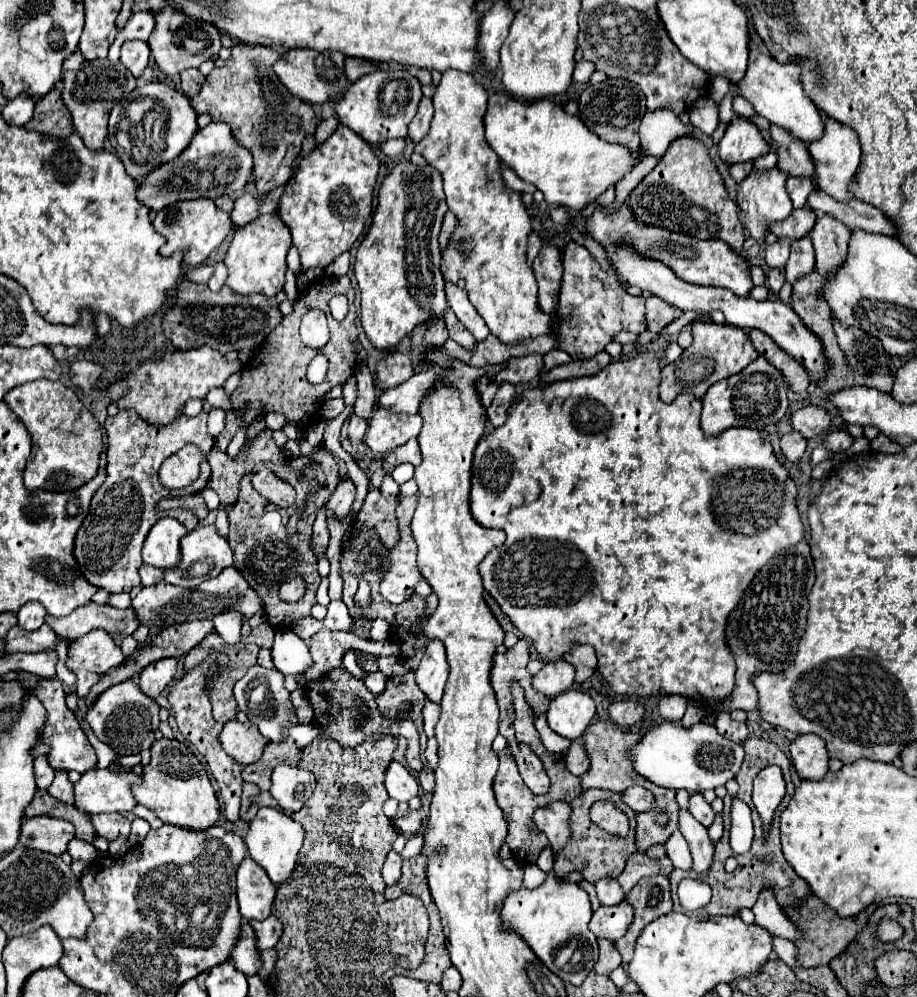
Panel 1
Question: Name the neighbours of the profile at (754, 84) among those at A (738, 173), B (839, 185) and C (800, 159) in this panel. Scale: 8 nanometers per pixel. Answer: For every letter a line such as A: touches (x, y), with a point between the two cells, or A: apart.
A: apart
B: touches (822, 131)
C: touches (790, 132)

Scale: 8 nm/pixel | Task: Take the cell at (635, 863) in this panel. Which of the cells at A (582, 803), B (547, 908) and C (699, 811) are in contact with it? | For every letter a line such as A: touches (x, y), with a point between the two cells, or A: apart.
A: touches (625, 864)
B: apart
C: apart

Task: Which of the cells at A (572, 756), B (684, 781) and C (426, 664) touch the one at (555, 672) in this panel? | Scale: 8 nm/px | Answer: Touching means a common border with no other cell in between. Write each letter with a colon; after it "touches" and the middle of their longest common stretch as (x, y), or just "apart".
A: apart
B: apart
C: apart

